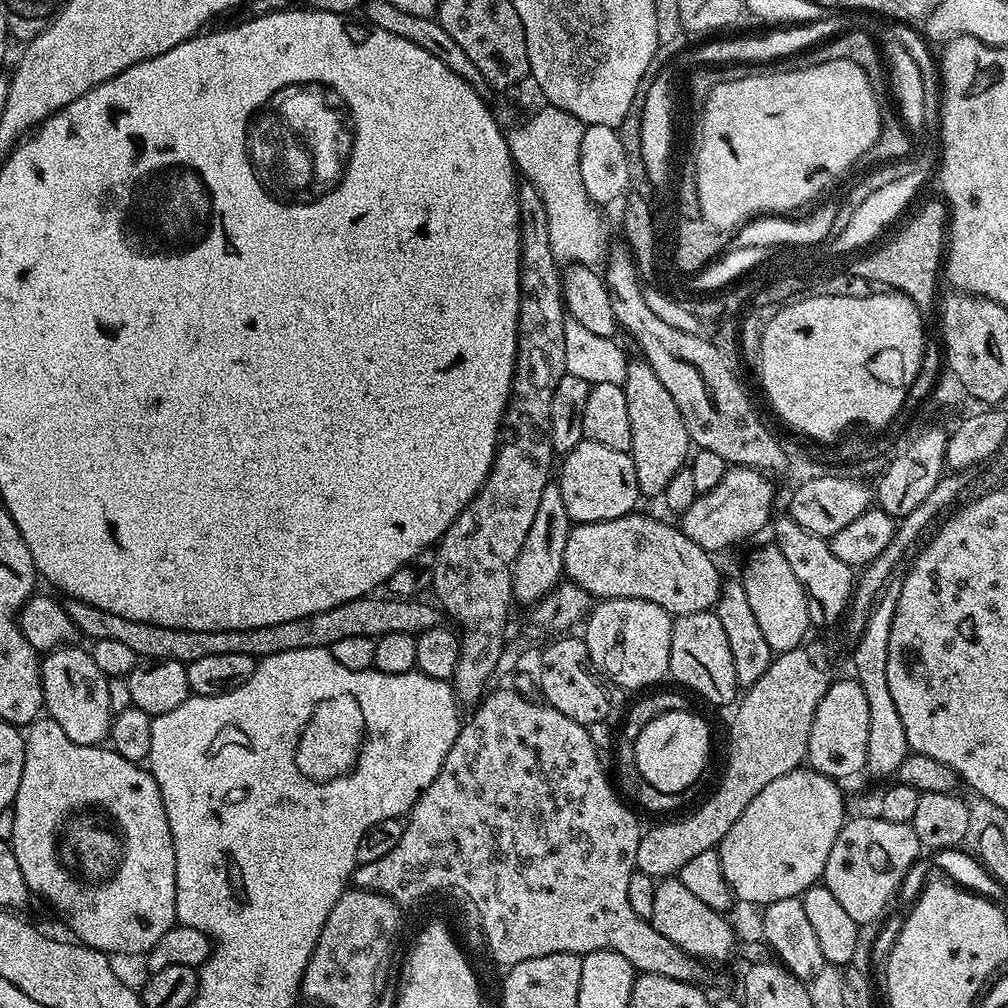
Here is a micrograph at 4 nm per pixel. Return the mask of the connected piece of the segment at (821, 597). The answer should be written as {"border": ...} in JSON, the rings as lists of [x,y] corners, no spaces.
{"border":[[[786,514],[777,517],[772,524],[774,530],[774,544],[780,549],[788,561],[798,582],[802,584],[808,596],[809,618],[817,628],[824,628],[827,624],[836,623],[849,611],[854,587],[854,570],[846,566],[830,550],[828,540],[803,529]]]}

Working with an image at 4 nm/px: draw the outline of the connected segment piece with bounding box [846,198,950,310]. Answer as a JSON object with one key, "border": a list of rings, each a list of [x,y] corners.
{"border":[[[937,198],[929,204],[924,204],[916,212],[916,217],[901,230],[897,236],[892,236],[877,252],[872,252],[869,256],[864,256],[861,260],[856,260],[853,264],[847,265],[850,275],[857,275],[858,278],[866,278],[873,285],[883,286],[885,289],[900,292],[906,298],[910,298],[916,303],[917,308],[927,310],[936,300],[936,275],[941,275],[942,261],[946,256],[946,229],[950,224],[950,212],[943,199]]]}

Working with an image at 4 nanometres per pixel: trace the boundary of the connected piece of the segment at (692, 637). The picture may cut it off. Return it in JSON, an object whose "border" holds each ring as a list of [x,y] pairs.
{"border":[[[715,611],[695,612],[673,619],[668,670],[671,679],[681,684],[681,689],[689,688],[712,704],[731,705],[737,699],[734,654],[730,654],[726,630],[722,630],[722,622],[718,622]]]}

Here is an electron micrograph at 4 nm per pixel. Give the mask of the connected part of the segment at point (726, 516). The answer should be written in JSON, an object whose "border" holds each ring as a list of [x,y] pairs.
{"border":[[[729,467],[708,491],[697,495],[690,510],[679,513],[679,531],[709,554],[717,554],[731,544],[740,544],[743,540],[750,539],[755,532],[762,531],[764,527],[767,529],[773,519],[772,503],[776,500],[776,492],[772,489],[771,482],[773,481],[757,468]]]}

